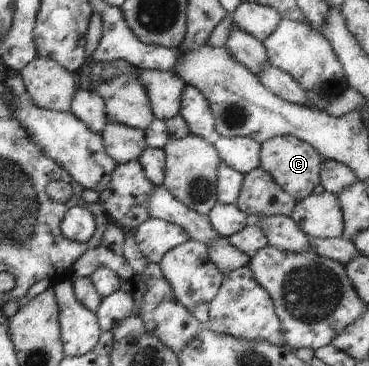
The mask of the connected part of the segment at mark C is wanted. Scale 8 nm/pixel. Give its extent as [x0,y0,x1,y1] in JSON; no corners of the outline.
[260,136,323,201]

